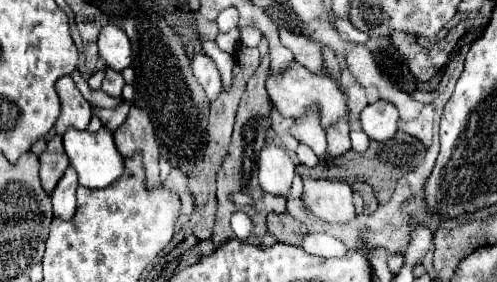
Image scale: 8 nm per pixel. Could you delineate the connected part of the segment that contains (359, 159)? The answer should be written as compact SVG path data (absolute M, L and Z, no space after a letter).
M397 132L391 140L387 142L373 142L369 148L369 156L363 154L355 154L353 150L345 152L343 156L323 156L319 160L319 164L315 168L307 168L307 166L297 166L297 174L299 176L309 176L309 178L325 178L325 180L345 180L347 184L353 184L357 178L365 178L365 182L371 182L377 194L379 202L387 202L395 190L395 184L401 176L405 176L407 172L411 172L417 164L423 162L427 154L427 148L415 140L413 136L405 134L405 132Z

